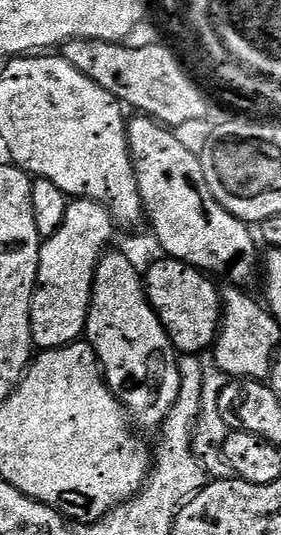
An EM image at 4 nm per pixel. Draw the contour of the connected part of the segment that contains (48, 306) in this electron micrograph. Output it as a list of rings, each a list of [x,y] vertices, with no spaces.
[[[74,199],[67,204],[66,214],[55,233],[43,240],[38,278],[34,284],[34,294],[30,304],[30,330],[34,344],[39,350],[59,349],[71,345],[85,334],[96,267],[103,253],[111,248],[110,240],[114,237],[114,229],[116,230],[116,222],[101,203]]]

